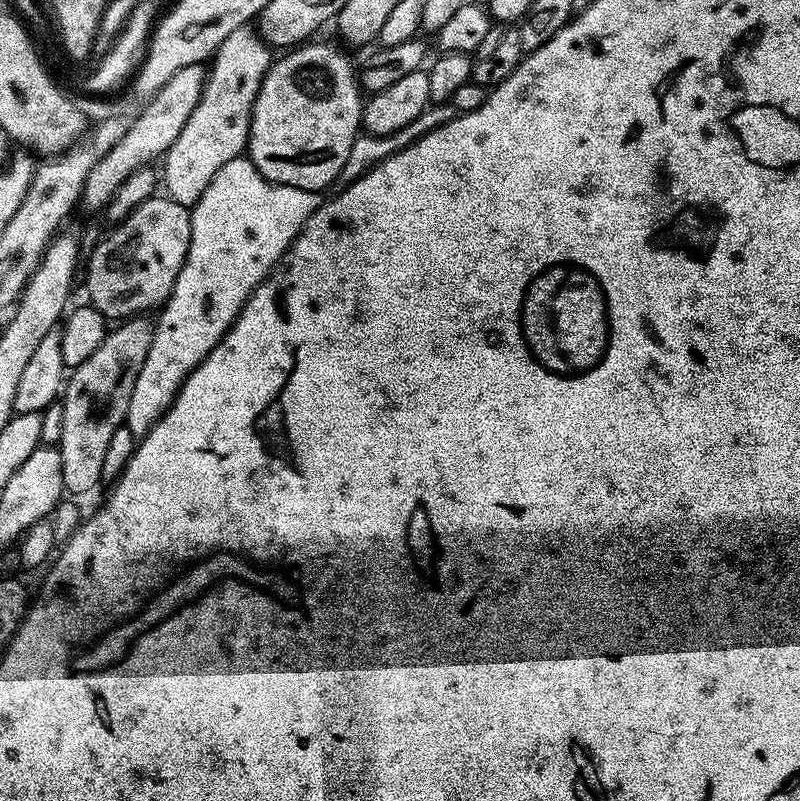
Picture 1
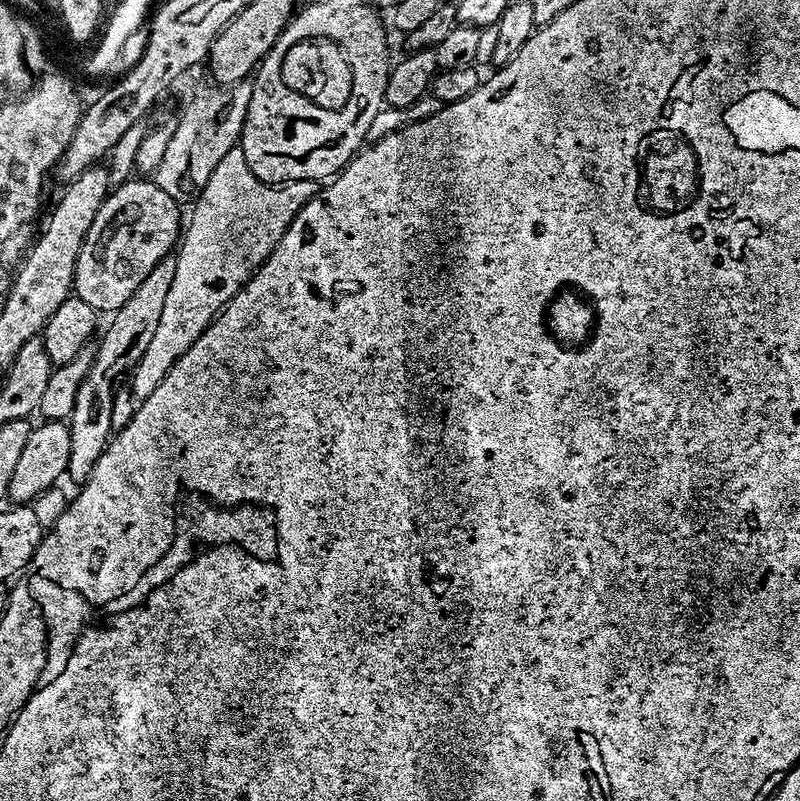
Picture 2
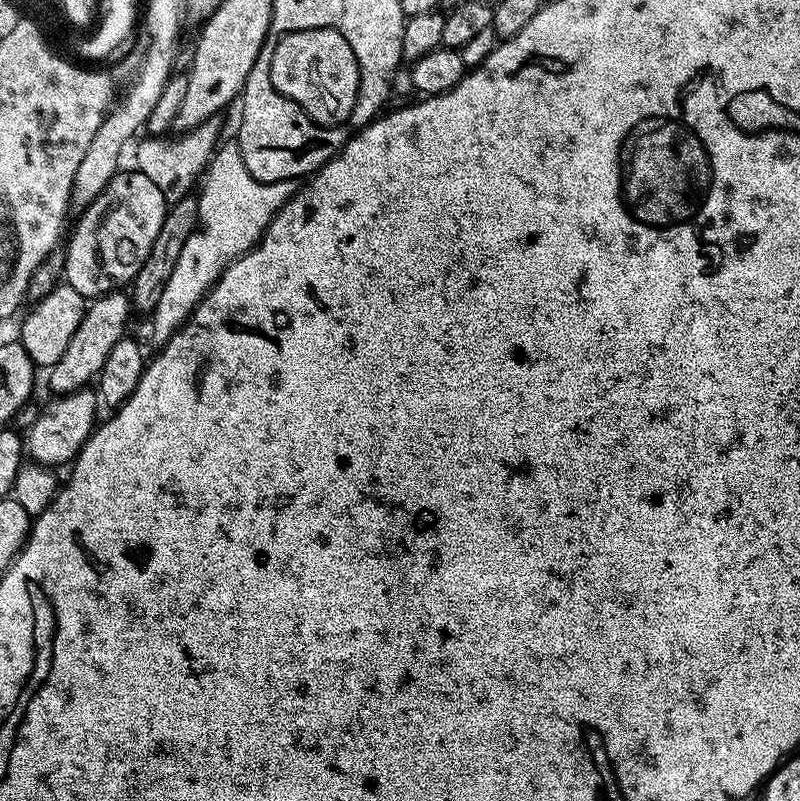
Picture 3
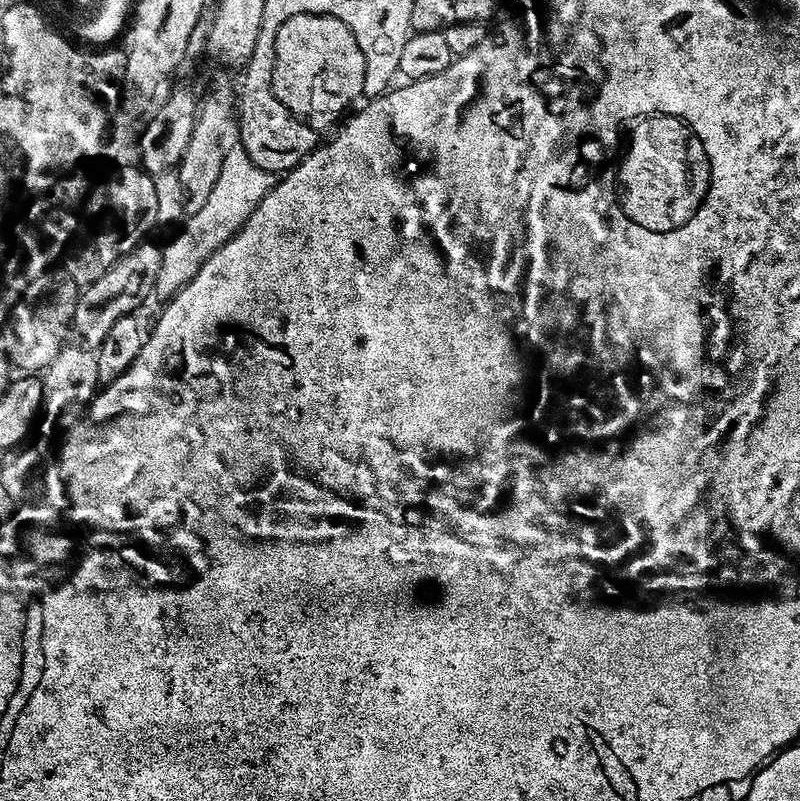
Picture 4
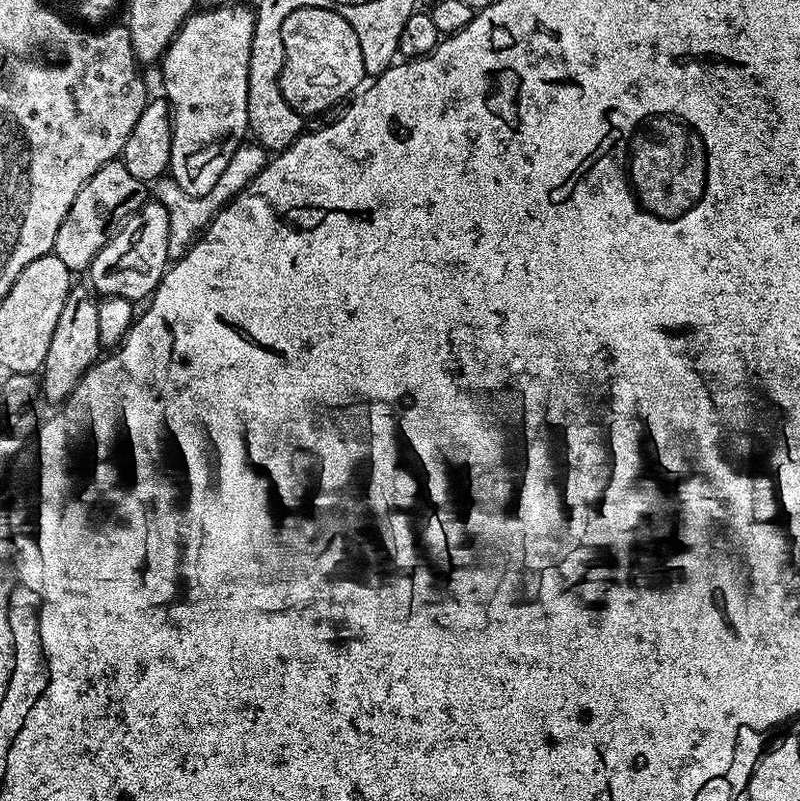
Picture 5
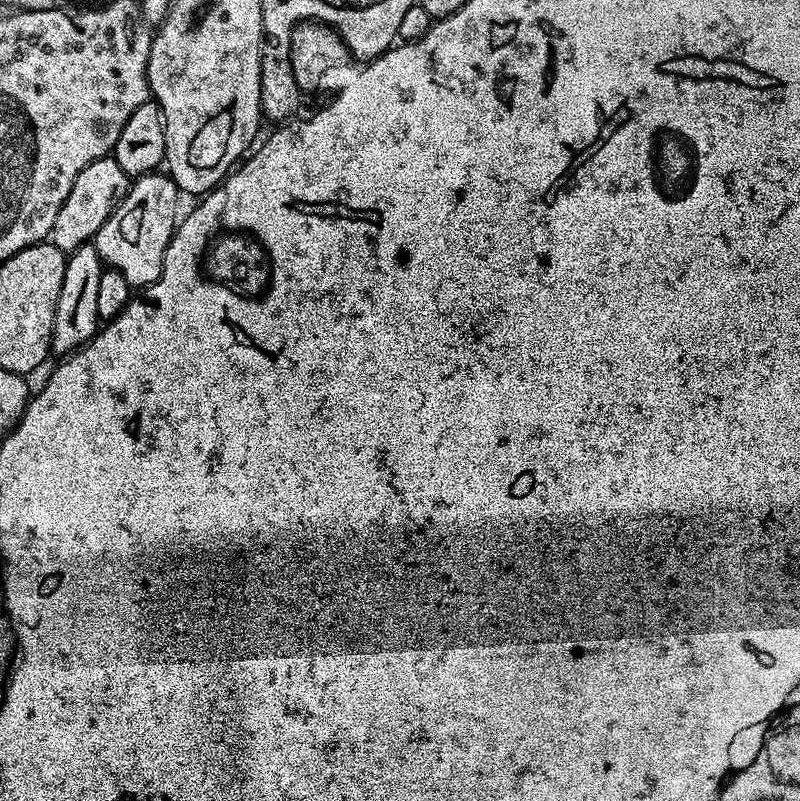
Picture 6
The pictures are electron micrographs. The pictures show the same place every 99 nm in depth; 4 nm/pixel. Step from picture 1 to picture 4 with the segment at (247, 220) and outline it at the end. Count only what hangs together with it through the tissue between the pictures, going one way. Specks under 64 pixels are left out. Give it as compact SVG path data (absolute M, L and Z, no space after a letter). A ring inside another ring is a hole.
M237 141L226 154L221 173L218 174L205 205L200 210L189 213L176 236L166 246L163 245L160 255L159 291L164 291L165 297L170 298L183 284L190 282L190 278L198 274L202 262L206 262L206 258L210 258L214 250L220 249L244 225L256 204L275 186L277 179L275 173L254 166L245 147Z

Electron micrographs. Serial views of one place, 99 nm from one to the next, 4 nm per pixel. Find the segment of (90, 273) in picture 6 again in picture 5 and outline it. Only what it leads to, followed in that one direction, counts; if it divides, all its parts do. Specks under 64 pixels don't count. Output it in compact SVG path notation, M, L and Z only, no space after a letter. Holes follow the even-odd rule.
M74 286L70 290L66 298L66 306L62 306L62 315L58 318L58 327L54 329L54 338L50 338L50 347L46 349L46 362L38 373L39 391L43 398L45 396L52 403L52 406L59 405L72 393L74 386L78 386L82 374L86 374L86 370L90 370L90 366L95 364L102 355L98 332L98 300L87 287L84 288Z

